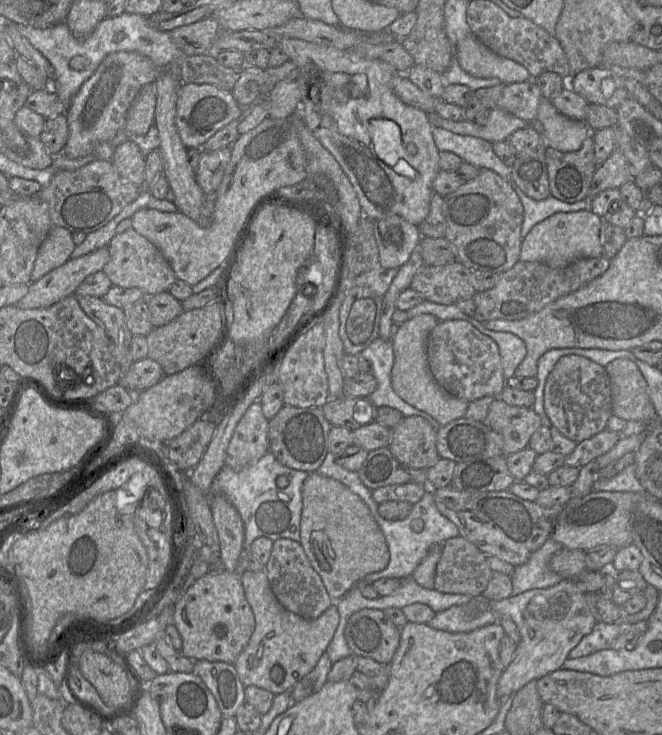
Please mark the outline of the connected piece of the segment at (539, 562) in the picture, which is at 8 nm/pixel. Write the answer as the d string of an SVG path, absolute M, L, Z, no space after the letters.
M548 538L543 545L531 554L526 562L515 566L512 575L512 596L531 589L549 588L559 583L563 577L549 568L551 557L563 547Z

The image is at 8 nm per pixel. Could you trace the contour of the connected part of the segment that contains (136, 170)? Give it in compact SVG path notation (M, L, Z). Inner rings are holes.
M130 138L114 148L112 164L118 174L142 188L146 188L145 160L146 156Z

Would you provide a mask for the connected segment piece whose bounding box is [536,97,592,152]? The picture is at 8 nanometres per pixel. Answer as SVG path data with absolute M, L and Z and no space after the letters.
M542 97L536 119L542 125L542 136L547 146L561 152L580 149L592 129L584 120L571 119L561 114L551 99Z

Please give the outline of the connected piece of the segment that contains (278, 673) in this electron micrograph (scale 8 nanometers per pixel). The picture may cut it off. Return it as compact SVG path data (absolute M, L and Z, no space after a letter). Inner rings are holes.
M247 570L241 574L245 597L255 617L255 628L245 649L233 663L243 685L254 685L270 691L274 695L291 691L293 686L310 673L321 655L327 650L339 624L340 616L336 605L331 605L316 619L304 619L286 610L275 597L265 571Z

